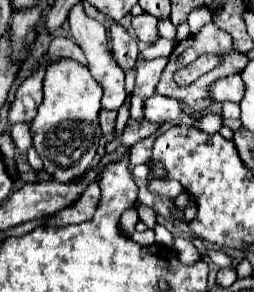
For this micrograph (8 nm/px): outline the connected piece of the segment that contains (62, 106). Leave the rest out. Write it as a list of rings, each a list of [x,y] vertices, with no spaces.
[[[58,58],[48,64],[44,82],[44,100],[32,122],[32,140],[44,160],[44,170],[58,182],[70,182],[92,162],[102,130],[98,124],[102,86],[90,76],[88,66],[74,58]]]

